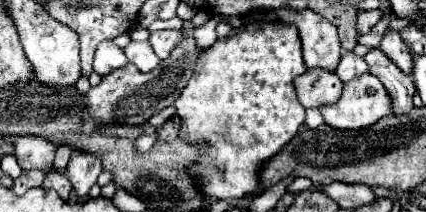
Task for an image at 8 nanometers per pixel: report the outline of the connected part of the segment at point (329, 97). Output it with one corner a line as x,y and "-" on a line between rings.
311,69
299,79
295,79
297,95
303,107
321,109
327,103
337,103
343,91
341,79
335,73
327,73
321,69

